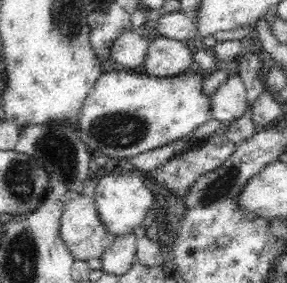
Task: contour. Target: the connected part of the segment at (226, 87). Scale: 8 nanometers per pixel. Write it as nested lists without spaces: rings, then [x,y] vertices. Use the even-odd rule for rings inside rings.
[[[233,73],[211,94],[212,119],[230,124],[240,119],[247,109],[248,85],[240,75]]]

